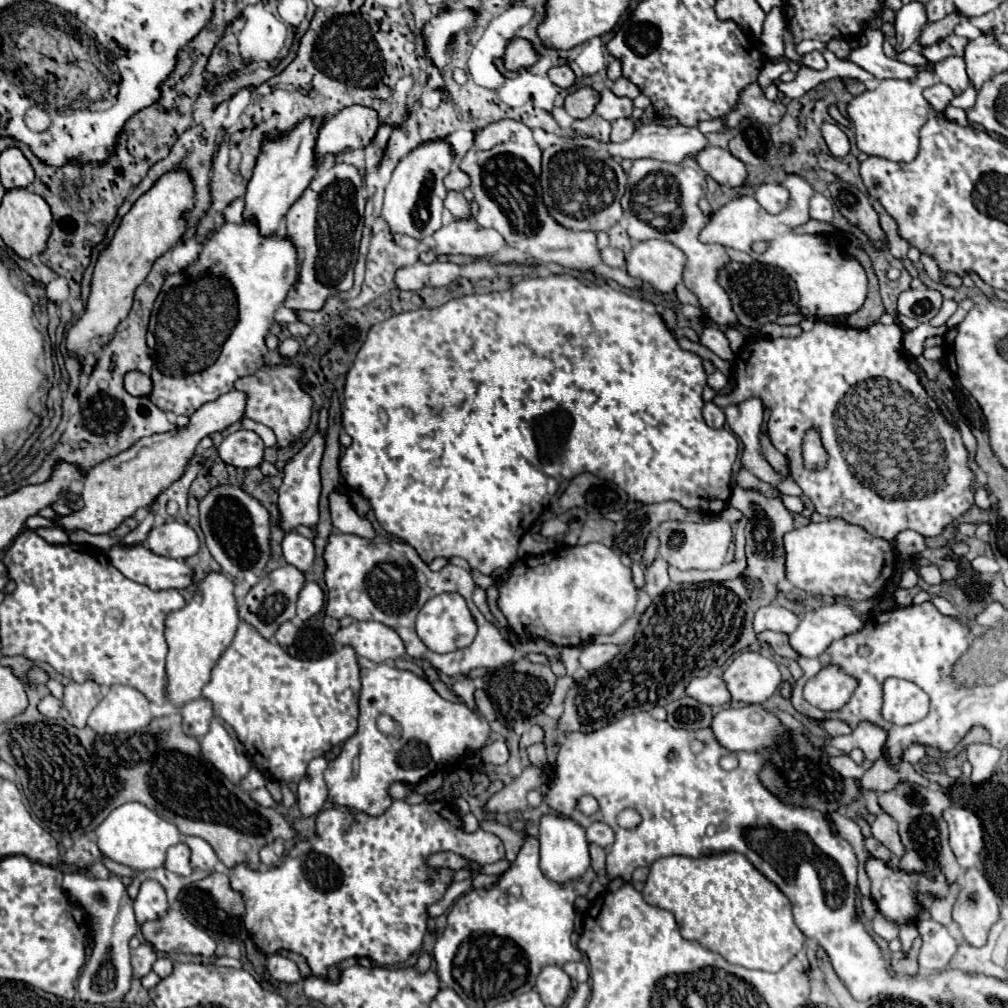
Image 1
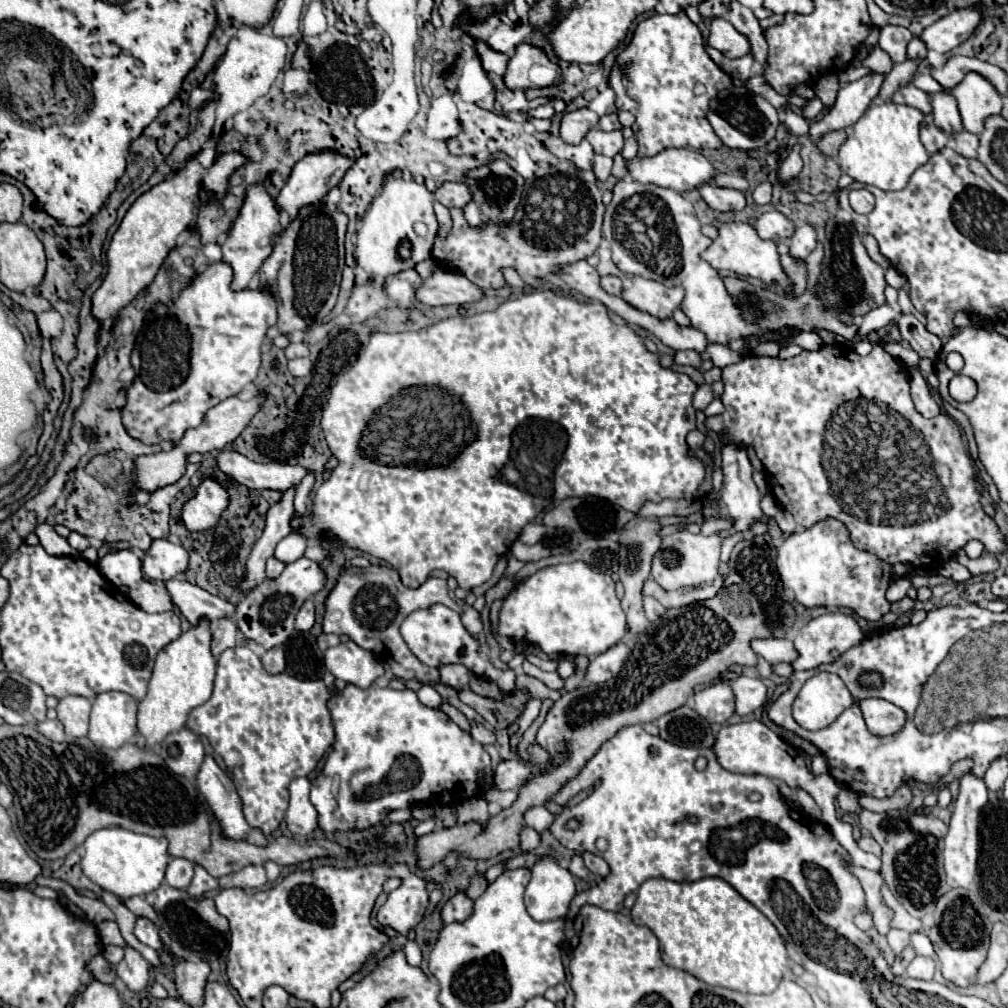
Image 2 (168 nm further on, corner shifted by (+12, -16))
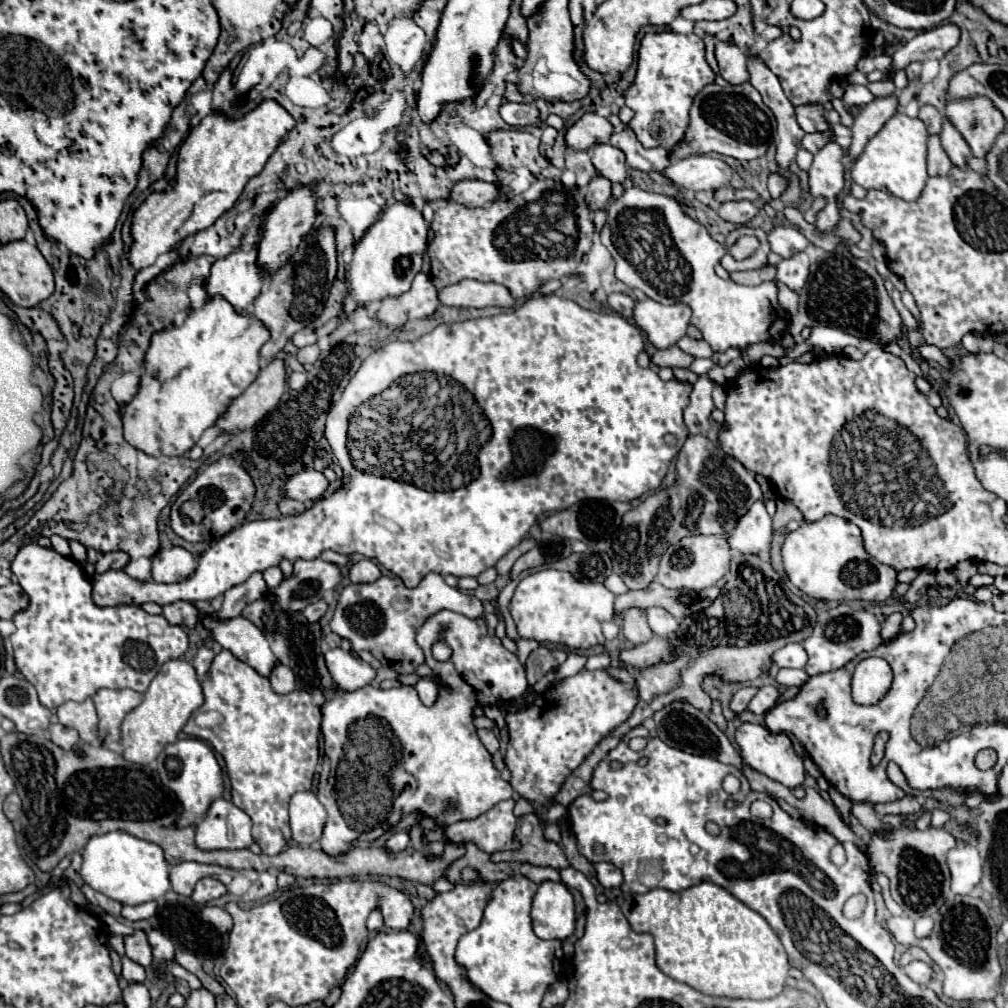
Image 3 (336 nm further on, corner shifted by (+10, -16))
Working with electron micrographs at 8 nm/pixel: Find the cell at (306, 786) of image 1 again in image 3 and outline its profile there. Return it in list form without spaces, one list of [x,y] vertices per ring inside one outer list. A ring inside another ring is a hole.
[[[311,790],[295,792],[291,796],[289,816],[291,816],[293,840],[299,840],[301,846],[311,846],[315,840],[321,838],[327,814],[323,804]]]

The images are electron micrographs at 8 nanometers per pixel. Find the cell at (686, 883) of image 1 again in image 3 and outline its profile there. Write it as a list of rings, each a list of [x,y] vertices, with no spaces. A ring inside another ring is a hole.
[[[701,882],[681,892],[653,888],[645,894],[627,896],[621,910],[635,932],[653,934],[657,950],[657,966],[673,980],[685,982],[709,996],[753,998],[753,1000],[775,998],[785,986],[789,974],[789,960],[781,940],[775,936],[775,932],[761,914],[757,914],[741,900],[737,900],[731,892],[713,882]]]

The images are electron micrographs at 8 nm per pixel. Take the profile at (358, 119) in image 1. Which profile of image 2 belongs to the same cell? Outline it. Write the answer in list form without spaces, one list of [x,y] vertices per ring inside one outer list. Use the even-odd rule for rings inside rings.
[[[317,152],[317,154],[305,156],[303,160],[299,160],[299,164],[293,166],[285,186],[277,194],[277,198],[275,198],[277,208],[281,212],[285,212],[289,216],[289,220],[295,220],[295,216],[299,214],[299,210],[303,206],[319,206],[323,202],[325,194],[333,186],[339,184],[339,180],[347,172],[347,168],[351,168],[351,160],[347,160],[347,156],[339,156],[337,152]]]

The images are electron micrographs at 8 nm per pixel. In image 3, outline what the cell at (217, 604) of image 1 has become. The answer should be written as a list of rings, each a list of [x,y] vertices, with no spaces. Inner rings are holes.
[[[185,658],[167,660],[149,684],[147,692],[143,694],[143,702],[135,710],[131,710],[121,724],[121,742],[125,746],[123,758],[135,764],[153,762],[167,744],[177,740],[191,712],[197,710],[203,704],[203,700],[203,688],[193,664]]]

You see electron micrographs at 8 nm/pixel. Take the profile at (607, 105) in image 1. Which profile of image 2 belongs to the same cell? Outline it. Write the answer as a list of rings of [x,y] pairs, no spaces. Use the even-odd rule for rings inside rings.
[[[593,128],[585,138],[593,146],[595,154],[603,154],[603,156],[613,158],[615,154],[619,154],[623,150],[623,134],[619,130],[603,132],[599,128]]]

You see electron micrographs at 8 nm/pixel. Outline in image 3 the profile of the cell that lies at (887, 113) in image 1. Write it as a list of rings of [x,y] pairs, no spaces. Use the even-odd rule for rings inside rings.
[[[907,114],[891,116],[885,126],[867,142],[865,150],[851,164],[851,178],[863,188],[883,188],[903,200],[917,200],[927,182],[927,128],[919,118]]]

